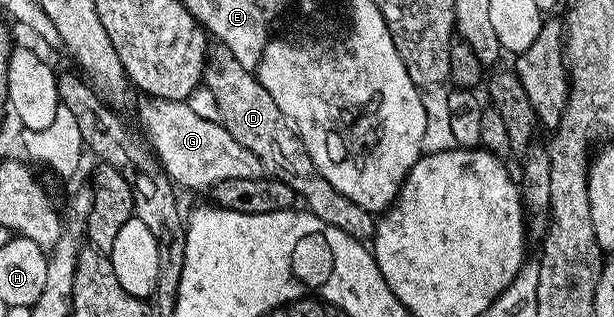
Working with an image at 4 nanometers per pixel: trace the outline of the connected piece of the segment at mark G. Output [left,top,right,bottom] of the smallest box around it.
[138,96,264,189]

